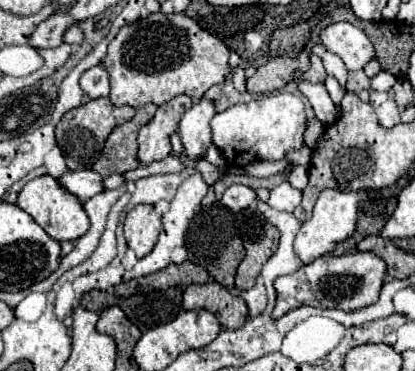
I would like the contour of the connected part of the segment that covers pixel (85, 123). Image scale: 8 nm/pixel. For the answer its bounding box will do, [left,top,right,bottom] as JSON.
[55,99,135,171]

